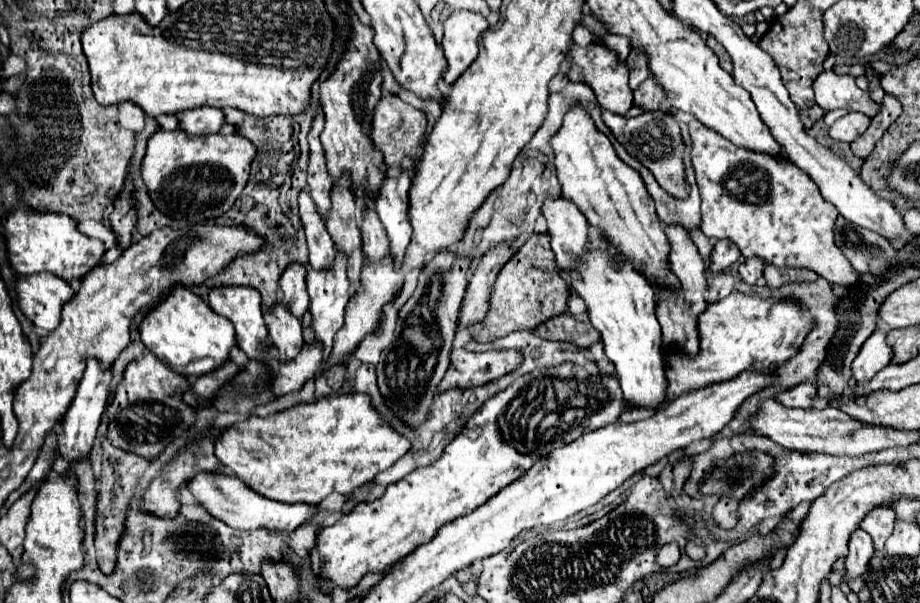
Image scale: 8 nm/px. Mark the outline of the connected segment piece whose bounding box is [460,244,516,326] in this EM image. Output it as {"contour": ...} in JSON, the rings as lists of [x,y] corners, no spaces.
{"contour":[[[498,244],[498,248],[490,248],[490,252],[482,256],[474,274],[470,276],[466,298],[462,302],[460,326],[470,326],[478,320],[484,320],[488,312],[490,290],[496,282],[496,276],[502,270],[502,264],[506,264],[506,260],[514,256],[514,252],[516,252],[516,244]]]}

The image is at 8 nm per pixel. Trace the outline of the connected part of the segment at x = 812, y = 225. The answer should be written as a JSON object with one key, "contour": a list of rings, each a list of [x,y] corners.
{"contour":[[[698,120],[688,122],[688,132],[692,138],[692,168],[696,174],[696,184],[700,188],[702,198],[702,220],[700,230],[708,238],[726,238],[738,246],[744,258],[758,256],[764,264],[774,264],[776,268],[808,268],[818,276],[826,278],[830,284],[840,288],[850,288],[858,282],[858,272],[850,268],[850,262],[842,256],[842,252],[834,244],[834,222],[838,210],[822,200],[818,186],[806,172],[802,172],[788,158],[764,156],[758,152],[750,152],[746,148],[734,146],[730,140],[720,136],[718,132],[702,126]]]}

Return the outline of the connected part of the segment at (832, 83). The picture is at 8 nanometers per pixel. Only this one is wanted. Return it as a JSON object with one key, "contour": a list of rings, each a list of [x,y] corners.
{"contour":[[[834,70],[822,72],[814,82],[816,102],[824,112],[846,108],[850,112],[862,112],[866,116],[876,116],[878,106],[872,102],[866,90],[860,90],[854,82],[852,74],[838,76]]]}

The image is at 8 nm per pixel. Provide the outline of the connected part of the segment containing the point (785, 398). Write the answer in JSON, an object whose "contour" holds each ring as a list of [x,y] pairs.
{"contour":[[[800,382],[794,388],[782,392],[782,396],[776,396],[776,400],[782,406],[790,406],[790,408],[810,408],[812,400],[816,396],[816,386],[810,382]]]}

